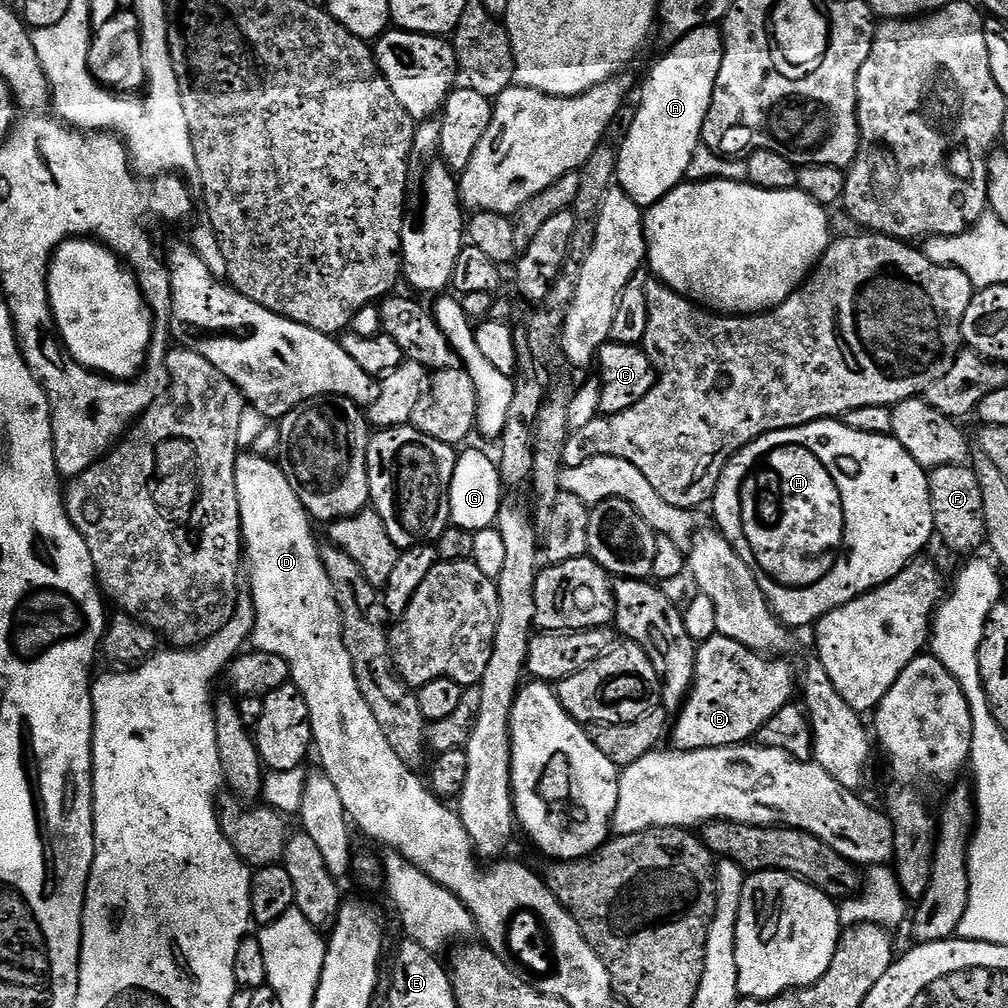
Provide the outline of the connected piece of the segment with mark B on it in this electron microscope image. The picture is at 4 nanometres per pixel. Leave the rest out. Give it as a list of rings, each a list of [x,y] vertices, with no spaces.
[[[714,634],[696,649],[696,669],[693,683],[683,707],[675,713],[670,728],[671,747],[677,752],[693,752],[707,748],[731,748],[733,744],[751,741],[782,706],[793,699],[798,688],[798,672],[787,664],[784,658],[765,658],[761,653],[752,652],[742,642]]]

